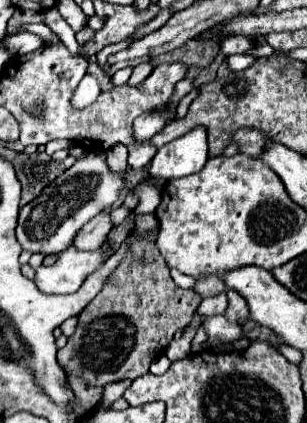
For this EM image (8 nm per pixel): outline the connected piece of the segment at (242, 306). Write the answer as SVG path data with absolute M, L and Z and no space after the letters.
M233 289L227 291L227 297L229 297L229 307L225 311L225 317L229 321L239 321L243 317L249 317L249 307L247 307L247 301Z

